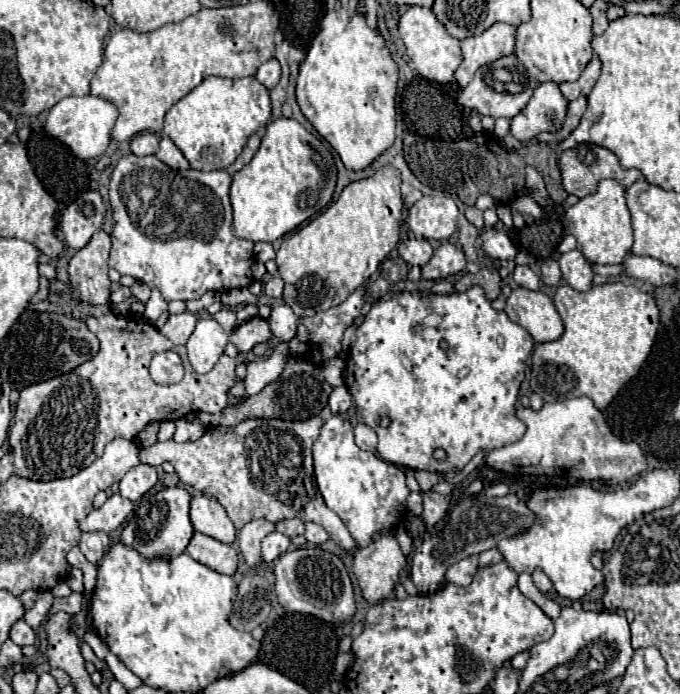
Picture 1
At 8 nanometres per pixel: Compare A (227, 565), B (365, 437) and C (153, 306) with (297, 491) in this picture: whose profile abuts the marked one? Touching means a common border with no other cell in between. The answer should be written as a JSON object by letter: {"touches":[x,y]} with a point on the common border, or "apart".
{"A":"apart","B":"apart","C":"apart"}

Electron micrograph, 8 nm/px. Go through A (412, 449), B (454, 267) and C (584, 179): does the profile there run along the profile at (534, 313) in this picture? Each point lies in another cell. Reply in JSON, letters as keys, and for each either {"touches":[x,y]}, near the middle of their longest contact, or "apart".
{"A":{"touches":[520,325]},"B":"apart","C":"apart"}

